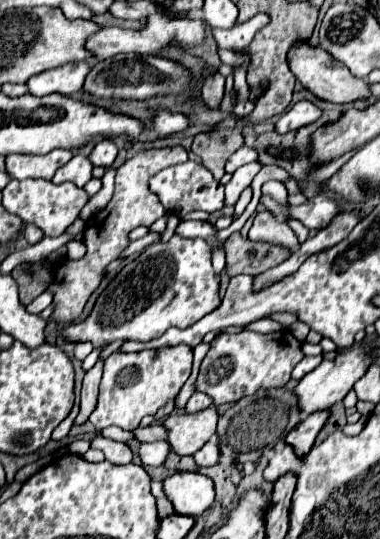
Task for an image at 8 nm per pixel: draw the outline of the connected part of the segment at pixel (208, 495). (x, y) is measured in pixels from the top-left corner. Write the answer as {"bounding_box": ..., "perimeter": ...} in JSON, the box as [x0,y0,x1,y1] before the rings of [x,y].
{"bounding_box":[163,471,215,517],"perimeter":[[[179,471],[163,481],[165,497],[173,503],[177,515],[197,517],[211,507],[215,499],[213,481],[201,473]]]}

